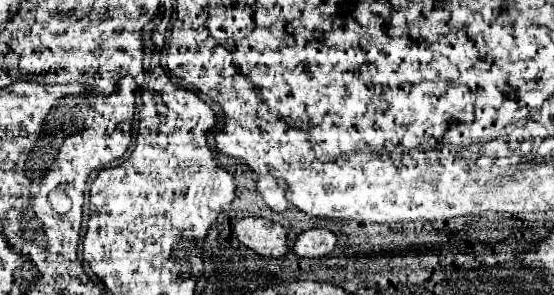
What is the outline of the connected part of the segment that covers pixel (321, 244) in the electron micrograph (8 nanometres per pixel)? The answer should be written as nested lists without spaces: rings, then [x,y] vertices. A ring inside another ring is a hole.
[[[310,228],[296,236],[292,250],[294,254],[304,258],[318,258],[328,254],[334,248],[334,244],[336,244],[336,234],[324,228]]]

